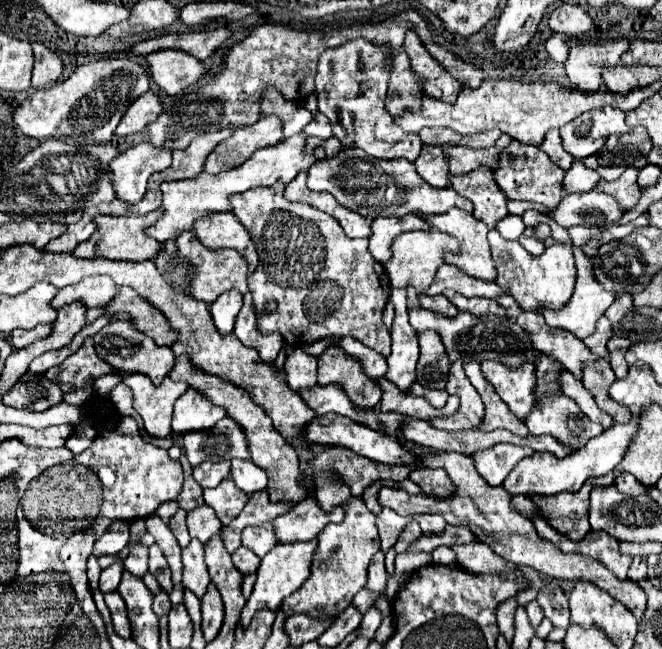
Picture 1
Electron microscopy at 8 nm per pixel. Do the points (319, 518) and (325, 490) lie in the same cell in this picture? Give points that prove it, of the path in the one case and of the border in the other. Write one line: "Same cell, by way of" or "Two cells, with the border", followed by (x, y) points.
Two cells, with the border (313, 493), (314, 498), (316, 498), (317, 500), (317, 503), (327, 513), (332, 513), (334, 508), (341, 506), (342, 507)

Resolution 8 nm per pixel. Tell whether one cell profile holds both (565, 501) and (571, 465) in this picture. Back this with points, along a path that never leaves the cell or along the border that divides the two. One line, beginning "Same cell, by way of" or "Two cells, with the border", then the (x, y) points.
Two cells, with the border (532, 497), (553, 496), (565, 491), (579, 492), (588, 480), (601, 478), (613, 472)

